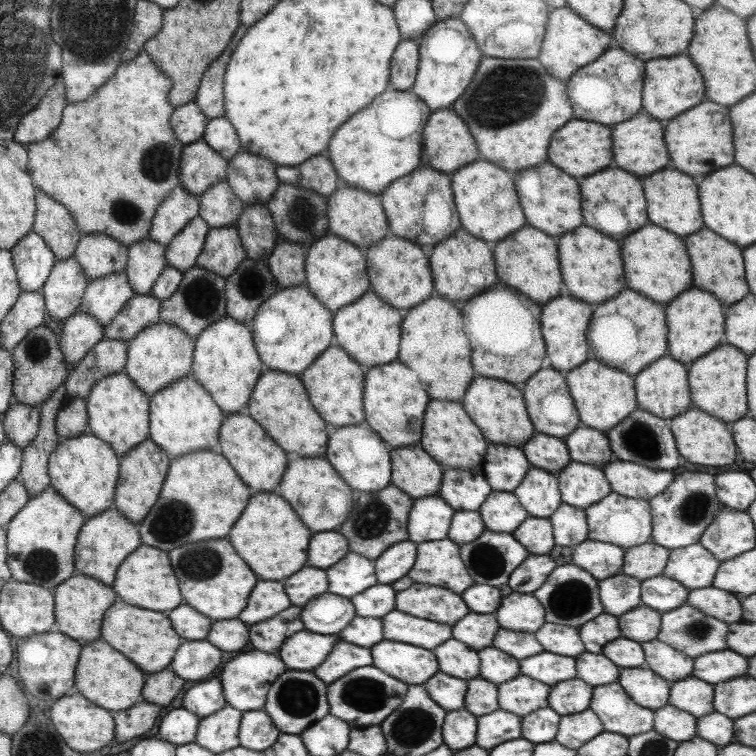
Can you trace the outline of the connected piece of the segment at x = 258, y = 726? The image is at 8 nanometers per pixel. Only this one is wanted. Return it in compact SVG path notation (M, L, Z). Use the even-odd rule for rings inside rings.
M249 710L242 714L238 728L238 745L263 752L277 740L279 731L269 716L261 710Z

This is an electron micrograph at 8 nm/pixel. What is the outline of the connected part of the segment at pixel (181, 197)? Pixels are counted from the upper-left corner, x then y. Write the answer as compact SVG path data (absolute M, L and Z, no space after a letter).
M178 184L157 206L147 238L166 247L173 236L197 215L198 199Z

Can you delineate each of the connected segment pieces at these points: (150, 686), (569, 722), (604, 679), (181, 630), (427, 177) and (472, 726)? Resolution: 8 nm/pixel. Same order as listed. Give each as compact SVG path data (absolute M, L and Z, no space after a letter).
M170 668L156 673L144 673L140 700L151 704L169 704L185 682L177 677Z
M587 709L581 713L561 717L554 741L576 751L585 742L603 731L601 721L590 709Z
M579 654L577 656L577 678L592 687L603 686L617 682L619 671L608 658L601 654Z
M182 602L165 613L177 636L185 641L202 641L207 638L212 620Z
M431 167L417 168L404 177L393 180L379 195L388 222L388 231L425 250L449 238L451 232L455 233L460 228L451 198L449 178Z
M467 710L447 712L441 727L443 744L452 751L475 744L476 718Z

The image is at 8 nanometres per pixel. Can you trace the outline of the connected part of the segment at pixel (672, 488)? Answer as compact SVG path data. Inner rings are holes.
M681 472L659 494L648 501L651 514L651 534L649 541L667 550L680 549L698 542L705 527L715 519L721 505L717 500L714 476L699 472Z

